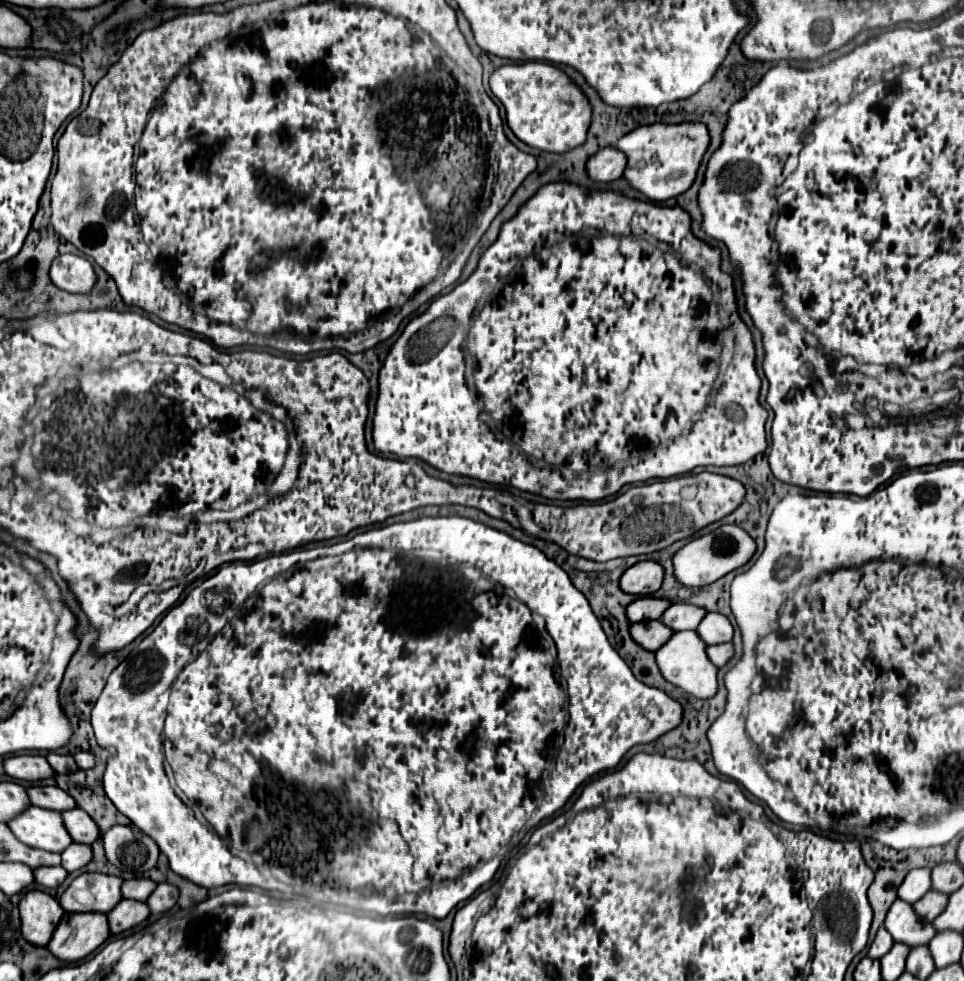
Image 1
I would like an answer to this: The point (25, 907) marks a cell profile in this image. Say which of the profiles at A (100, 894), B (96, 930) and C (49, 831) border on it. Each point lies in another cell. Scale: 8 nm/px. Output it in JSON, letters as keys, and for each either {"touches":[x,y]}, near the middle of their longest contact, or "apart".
{"A":{"touches":[61,906]},"B":{"touches":[54,929]},"C":"apart"}

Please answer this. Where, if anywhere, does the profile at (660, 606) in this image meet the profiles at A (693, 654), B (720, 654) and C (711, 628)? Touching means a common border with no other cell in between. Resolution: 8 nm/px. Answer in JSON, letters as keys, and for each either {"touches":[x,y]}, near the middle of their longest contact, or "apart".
{"A":"apart","B":"apart","C":"apart"}

